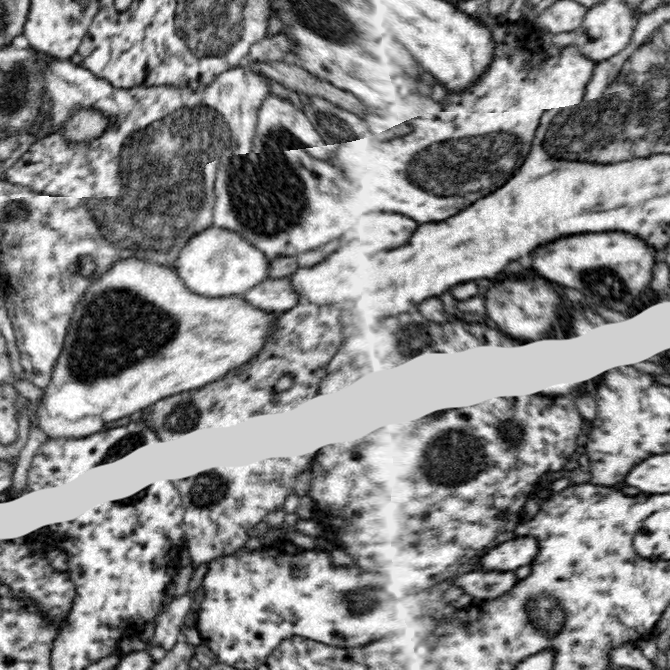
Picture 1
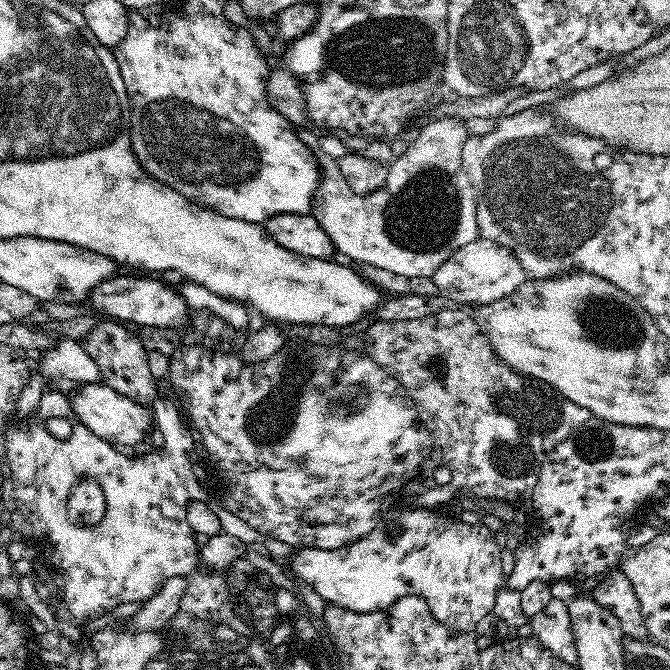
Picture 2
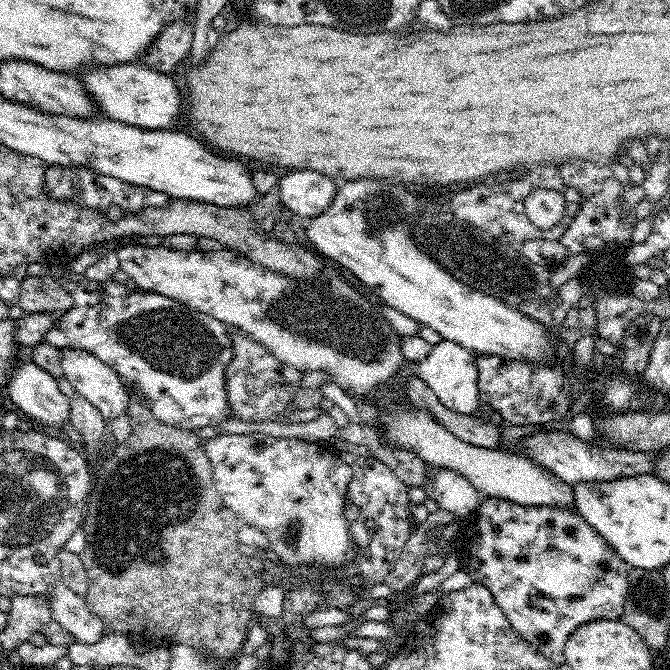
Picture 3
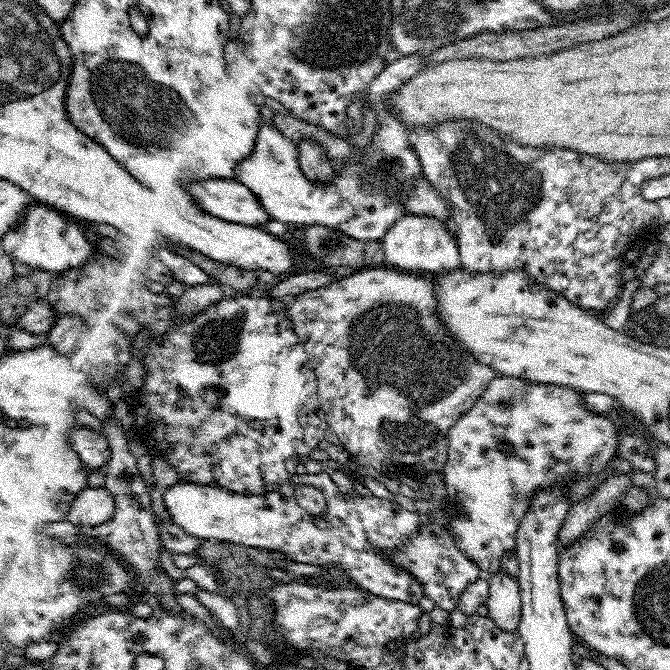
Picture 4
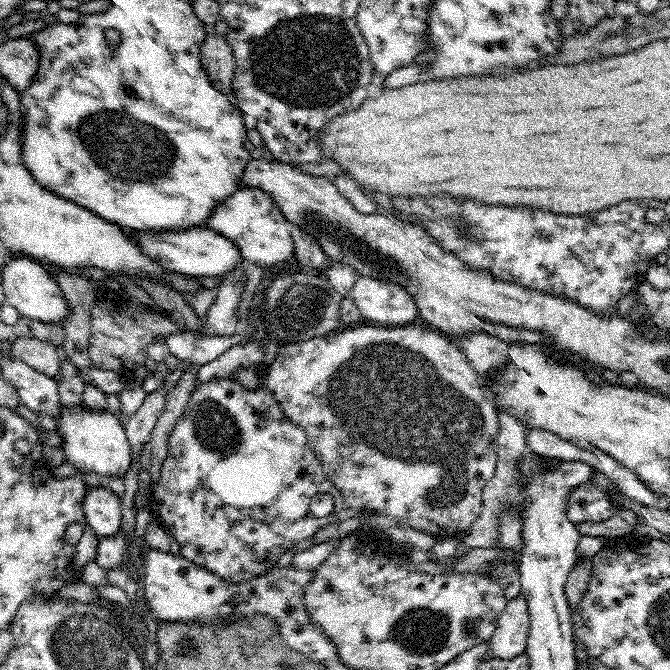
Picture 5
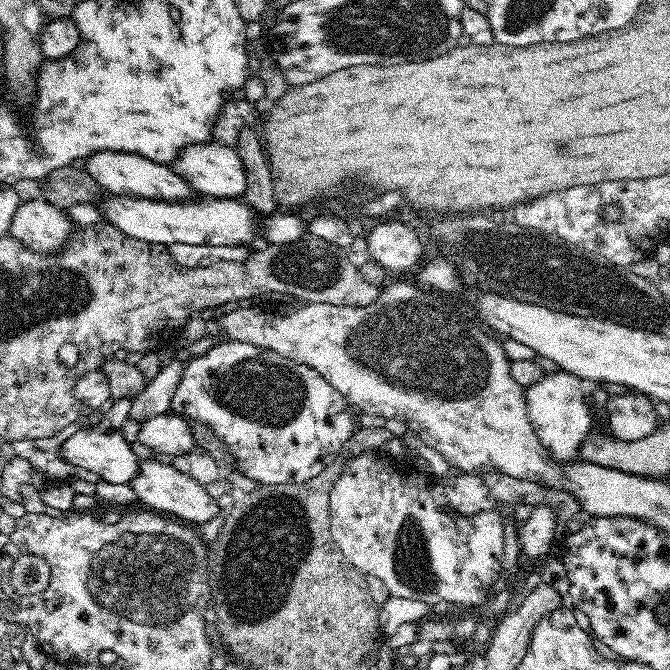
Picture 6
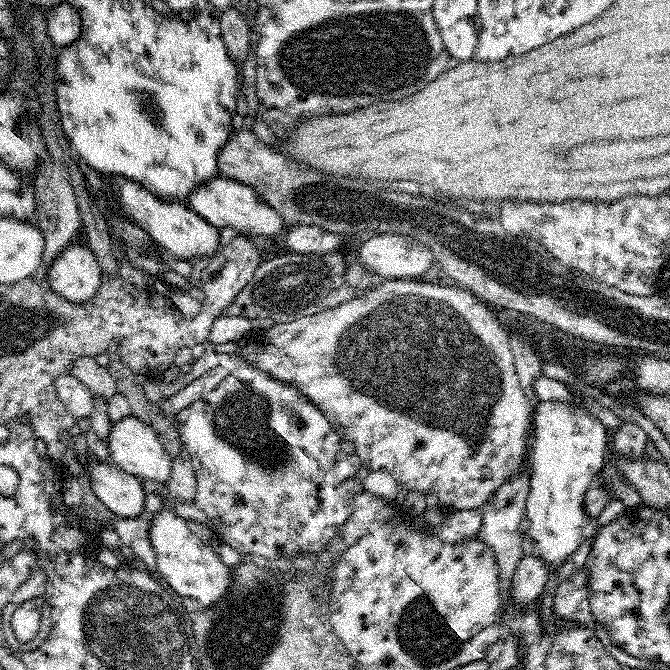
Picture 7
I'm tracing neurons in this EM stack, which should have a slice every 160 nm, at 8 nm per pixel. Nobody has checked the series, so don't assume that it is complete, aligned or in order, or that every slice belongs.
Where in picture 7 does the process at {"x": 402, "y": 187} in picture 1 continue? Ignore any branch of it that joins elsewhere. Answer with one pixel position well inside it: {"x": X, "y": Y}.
{"x": 157, "y": 99}

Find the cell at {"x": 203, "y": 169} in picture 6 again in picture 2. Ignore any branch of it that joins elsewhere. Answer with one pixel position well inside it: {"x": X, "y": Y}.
{"x": 424, "y": 213}

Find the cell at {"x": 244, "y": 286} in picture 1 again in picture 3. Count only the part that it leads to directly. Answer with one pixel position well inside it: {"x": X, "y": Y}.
{"x": 306, "y": 194}

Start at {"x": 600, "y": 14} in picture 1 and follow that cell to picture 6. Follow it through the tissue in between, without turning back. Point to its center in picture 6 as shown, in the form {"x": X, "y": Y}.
{"x": 62, "y": 38}

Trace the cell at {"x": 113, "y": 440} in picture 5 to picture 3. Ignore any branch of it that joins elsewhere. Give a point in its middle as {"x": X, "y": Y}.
{"x": 91, "y": 377}

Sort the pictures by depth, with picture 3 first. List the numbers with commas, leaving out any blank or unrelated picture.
3, 6, 7, 5, 4, 2, 1

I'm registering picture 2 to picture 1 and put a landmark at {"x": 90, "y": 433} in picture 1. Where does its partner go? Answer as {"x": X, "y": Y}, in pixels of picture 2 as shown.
{"x": 629, "y": 423}

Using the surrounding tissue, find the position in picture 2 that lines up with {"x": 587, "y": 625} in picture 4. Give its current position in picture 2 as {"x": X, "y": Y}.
{"x": 645, "y": 619}

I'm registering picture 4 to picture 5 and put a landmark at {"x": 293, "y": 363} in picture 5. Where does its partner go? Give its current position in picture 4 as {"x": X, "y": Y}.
{"x": 307, "y": 296}

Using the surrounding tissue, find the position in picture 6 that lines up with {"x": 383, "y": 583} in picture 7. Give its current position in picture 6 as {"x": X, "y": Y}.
{"x": 381, "y": 514}

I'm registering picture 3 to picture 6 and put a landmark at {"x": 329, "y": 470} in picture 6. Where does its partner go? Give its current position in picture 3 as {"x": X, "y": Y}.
{"x": 229, "y": 438}

